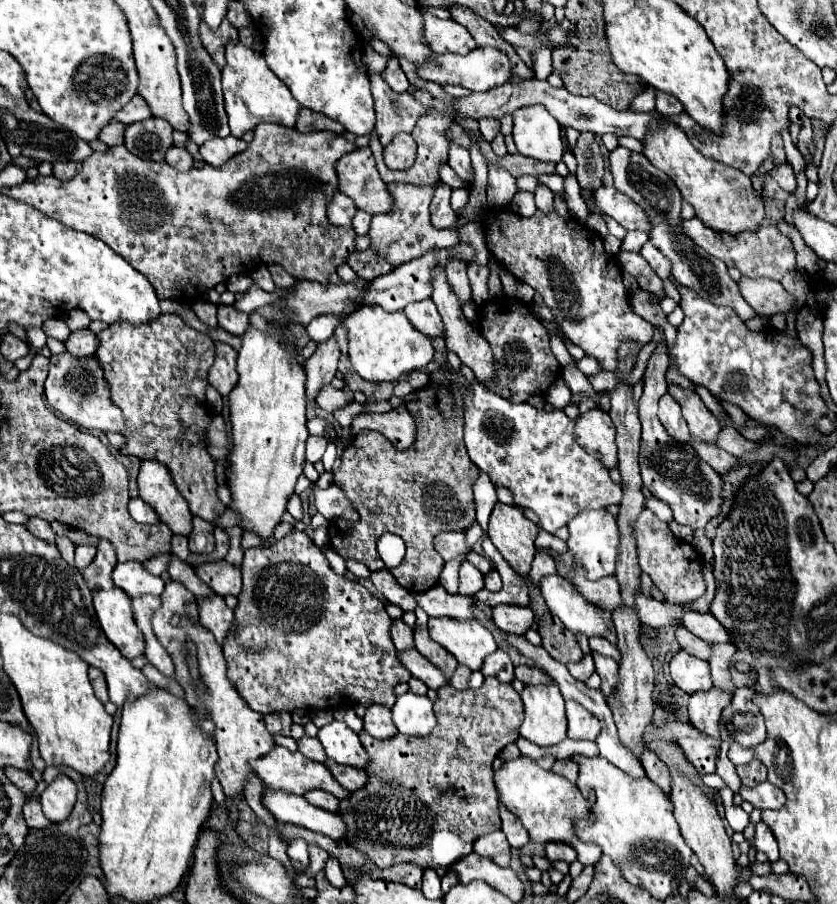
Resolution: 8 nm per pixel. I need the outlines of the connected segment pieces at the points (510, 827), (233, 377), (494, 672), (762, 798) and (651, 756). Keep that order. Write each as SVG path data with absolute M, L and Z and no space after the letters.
M499 806L499 816L503 822L503 832L509 840L509 844L513 848L523 848L529 842L529 834L527 830L521 826L521 820L517 816L513 816L511 810L505 810L503 806Z
M217 344L217 358L215 364L209 370L209 384L221 394L227 396L239 380L239 374L235 370L237 352L229 344Z
M501 648L485 658L481 672L483 672L483 676L495 676L501 682L513 682L515 680L513 662L511 662L509 654L505 650L501 650Z
M767 780L765 782L759 782L755 786L741 786L739 790L741 798L751 802L755 808L781 808L785 804L785 794L781 788L777 786L771 786Z
M645 748L643 754L641 754L641 764L643 764L645 772L647 772L647 778L651 782L655 782L665 794L669 794L669 790L671 790L671 776L669 776L667 766L659 760L659 756Z

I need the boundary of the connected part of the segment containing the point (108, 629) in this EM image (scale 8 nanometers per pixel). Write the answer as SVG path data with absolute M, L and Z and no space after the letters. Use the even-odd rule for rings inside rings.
M101 540L97 544L97 556L95 560L85 568L83 572L83 578L93 594L93 606L95 606L95 612L97 612L97 618L99 618L99 624L105 632L105 636L109 638L109 642L129 660L133 660L135 656L143 654L145 652L145 640L141 638L141 632L137 630L135 622L133 622L133 612L131 612L131 598L113 584L111 580L111 572L117 564L117 558L115 558L115 550L113 546L107 542L107 540Z

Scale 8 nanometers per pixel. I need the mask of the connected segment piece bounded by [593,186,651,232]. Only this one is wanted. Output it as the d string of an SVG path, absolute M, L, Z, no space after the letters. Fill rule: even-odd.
M601 186L601 188L593 190L593 200L601 212L615 218L625 230L649 232L651 224L643 212L643 208L639 204L635 204L629 196L621 194L619 190Z

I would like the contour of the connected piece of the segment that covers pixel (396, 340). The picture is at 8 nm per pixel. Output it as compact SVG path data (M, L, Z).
M363 306L363 308L355 310L353 314L349 314L345 318L345 326L347 326L347 332L349 332L349 358L351 358L351 364L353 364L355 372L369 382L397 382L401 376L407 376L413 370L421 370L433 360L435 350L433 350L431 338L421 334L409 322L409 318L405 318L403 310L401 312L387 312L381 306Z

